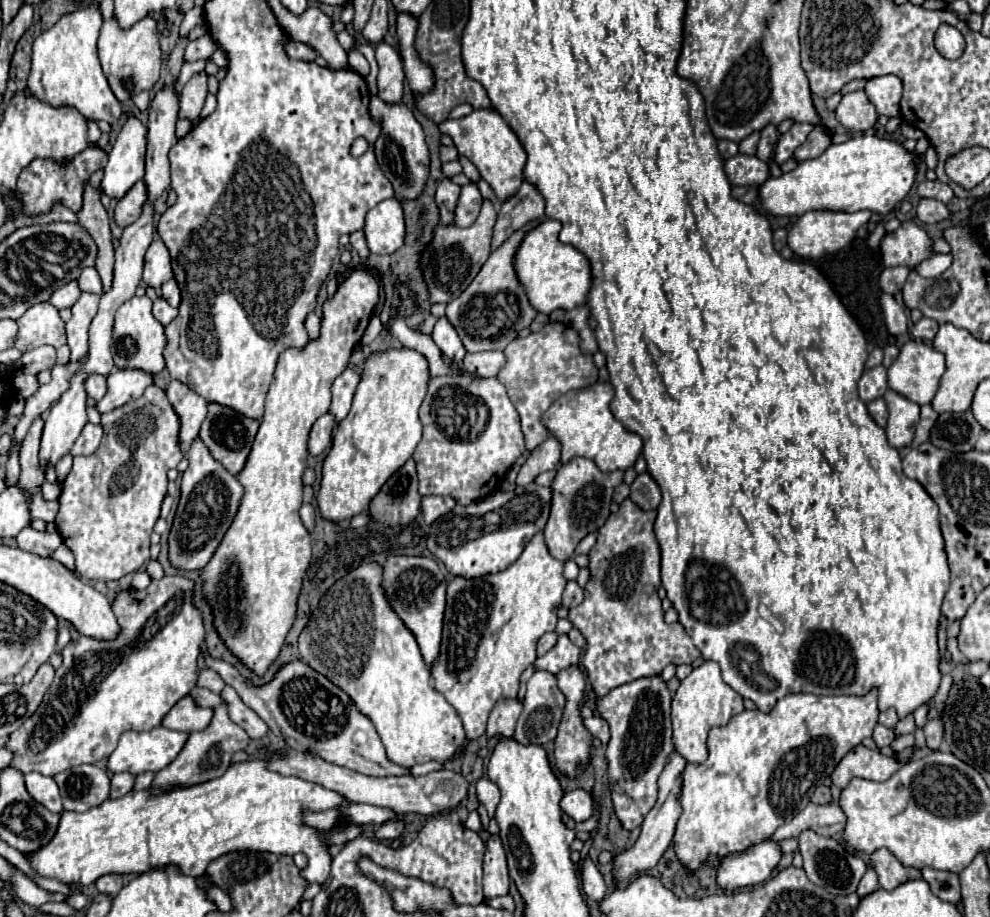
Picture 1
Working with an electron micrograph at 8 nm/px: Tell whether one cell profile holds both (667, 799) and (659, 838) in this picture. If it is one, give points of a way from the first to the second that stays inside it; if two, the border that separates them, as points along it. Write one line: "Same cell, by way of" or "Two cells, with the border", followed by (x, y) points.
Same cell, by way of (661, 838)

